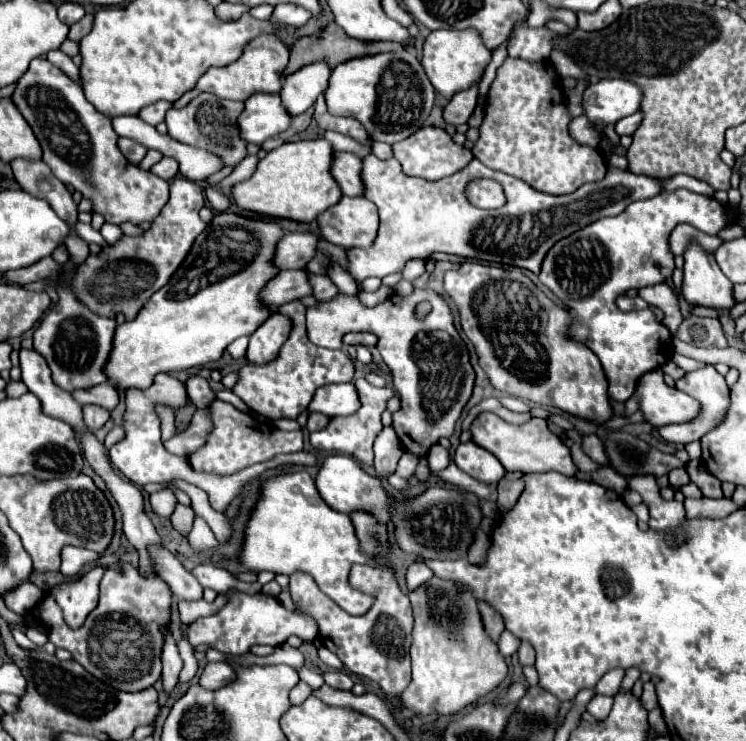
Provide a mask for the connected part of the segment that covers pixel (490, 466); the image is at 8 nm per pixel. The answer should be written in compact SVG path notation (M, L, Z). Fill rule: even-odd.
M474 442L460 444L454 454L454 462L460 470L464 470L468 476L480 480L480 482L498 482L502 474L506 472L504 466L492 456L488 450L476 446Z

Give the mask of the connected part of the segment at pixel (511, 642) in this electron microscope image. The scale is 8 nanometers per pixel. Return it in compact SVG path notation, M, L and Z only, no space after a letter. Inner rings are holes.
M504 630L504 634L502 634L500 640L498 640L498 648L500 648L502 656L510 658L510 656L518 650L518 646L520 646L520 640L518 640L516 636L512 636L508 630Z

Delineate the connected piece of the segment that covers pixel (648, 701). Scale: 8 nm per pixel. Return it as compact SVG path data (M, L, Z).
M646 682L646 684L644 684L644 692L642 692L642 696L640 696L640 702L642 702L642 706L644 706L646 710L652 710L652 708L658 706L658 702L656 702L656 692L654 692L654 684L652 684L652 682Z

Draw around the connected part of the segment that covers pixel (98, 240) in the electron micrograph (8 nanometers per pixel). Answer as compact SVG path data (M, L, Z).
M78 222L76 224L76 232L86 240L86 242L94 242L94 244L100 244L100 246L108 246L108 242L102 238L102 234L100 232L96 232L92 226L88 226L88 224L82 224L82 222Z

